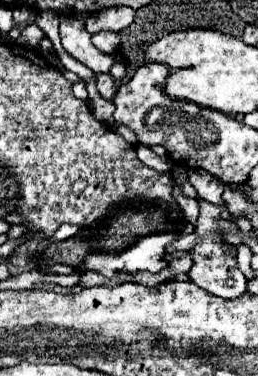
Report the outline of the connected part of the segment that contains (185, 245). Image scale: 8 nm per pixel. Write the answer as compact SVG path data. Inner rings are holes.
M190 233L190 235L180 235L180 237L170 245L168 253L172 253L172 251L188 251L190 245L194 245L194 241L198 241L198 235L194 235L194 233Z

